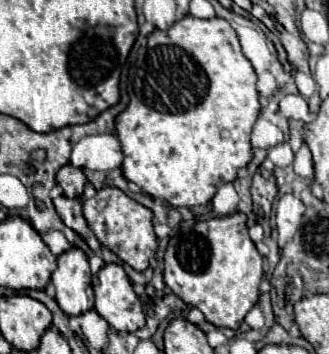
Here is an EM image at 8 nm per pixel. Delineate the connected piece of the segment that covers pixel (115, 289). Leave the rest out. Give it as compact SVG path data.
M103 265L97 273L95 309L119 333L133 333L145 327L145 315L137 293L121 265Z

